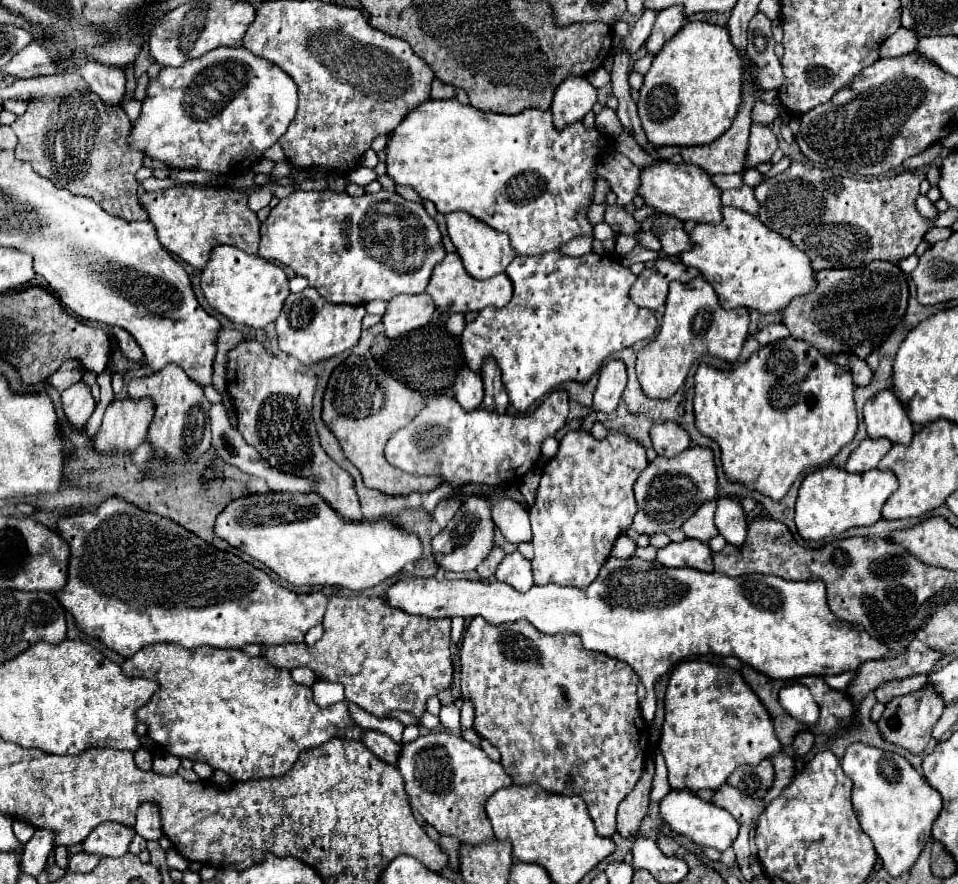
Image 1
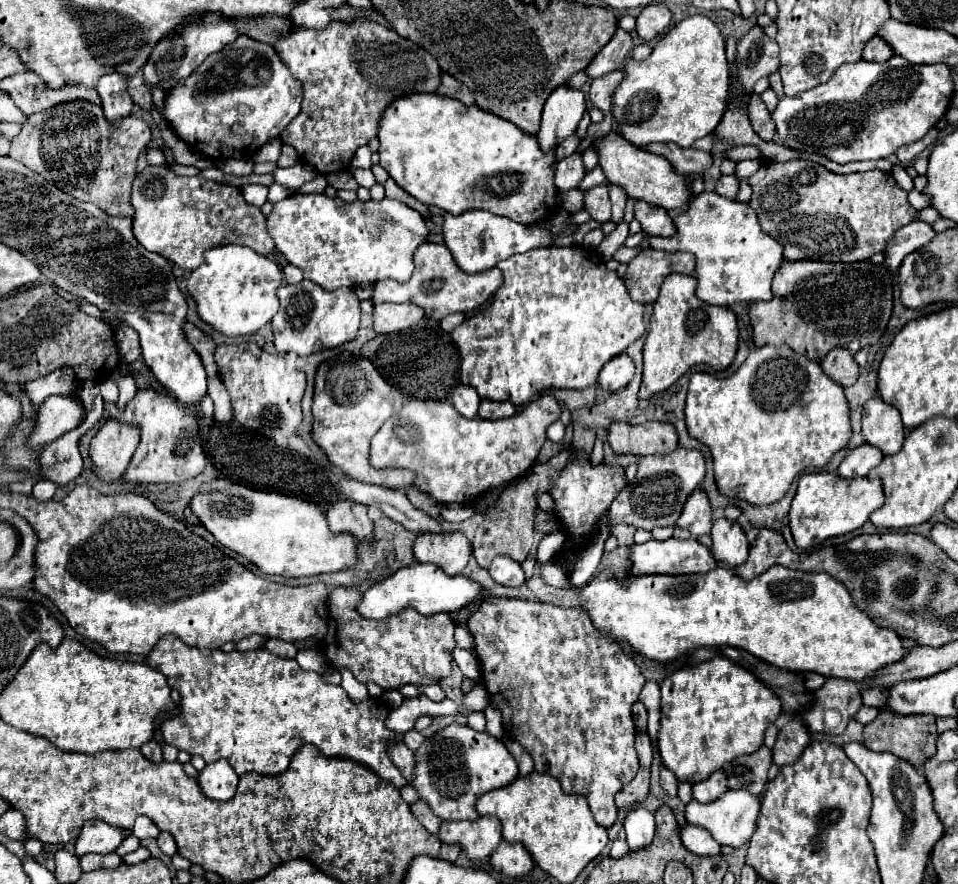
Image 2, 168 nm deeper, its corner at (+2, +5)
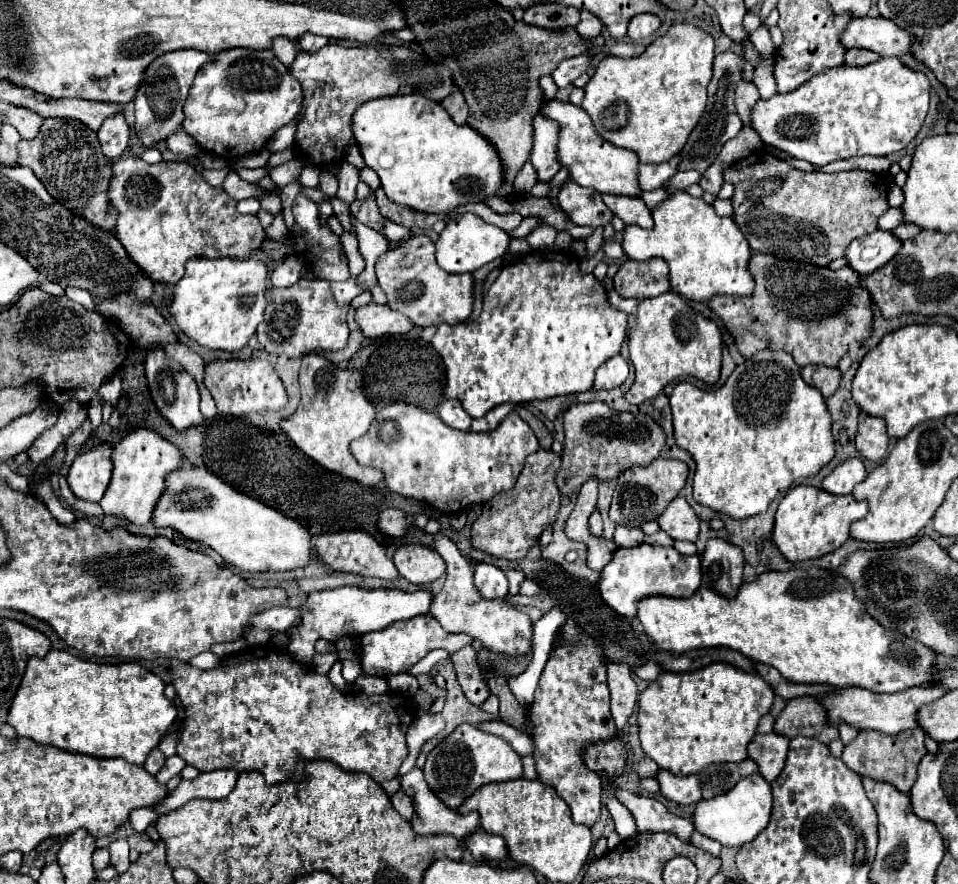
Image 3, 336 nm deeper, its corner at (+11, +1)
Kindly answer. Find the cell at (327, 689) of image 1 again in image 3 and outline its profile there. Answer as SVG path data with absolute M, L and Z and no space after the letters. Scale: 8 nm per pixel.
M335 661L335 663L333 663L333 667L331 667L331 671L327 673L327 677L329 677L329 681L331 681L331 685L333 685L335 689L339 689L339 691L343 691L343 693L351 691L351 683L347 683L347 681L343 679L343 675L341 675L341 661Z

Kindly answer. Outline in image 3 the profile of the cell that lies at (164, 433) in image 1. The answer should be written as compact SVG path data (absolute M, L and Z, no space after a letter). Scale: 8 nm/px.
M149 427L129 429L127 435L121 437L115 445L113 477L103 499L99 501L103 513L125 517L137 525L147 523L153 515L153 509L161 493L165 493L165 477L179 469L183 461L185 461L183 453L153 429Z

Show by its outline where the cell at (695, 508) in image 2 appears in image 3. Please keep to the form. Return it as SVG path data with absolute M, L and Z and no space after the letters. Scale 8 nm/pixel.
M675 497L657 523L675 541L697 541L699 517L685 501L685 497Z

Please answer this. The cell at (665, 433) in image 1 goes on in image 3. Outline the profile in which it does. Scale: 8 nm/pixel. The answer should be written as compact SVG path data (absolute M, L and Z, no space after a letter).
M605 403L571 405L565 413L565 449L563 463L557 473L559 491L573 495L589 479L613 479L631 465L649 465L665 447L663 429L649 415L617 413Z

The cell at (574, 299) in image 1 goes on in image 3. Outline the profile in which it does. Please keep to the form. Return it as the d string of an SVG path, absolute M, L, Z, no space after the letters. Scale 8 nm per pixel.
M535 251L513 263L505 263L483 299L479 319L437 327L431 345L445 363L445 397L459 399L471 417L483 417L501 403L529 403L589 391L597 367L613 355L619 355L627 337L627 317L627 313L607 301L607 293L595 275L583 273L577 259L571 259L567 253Z

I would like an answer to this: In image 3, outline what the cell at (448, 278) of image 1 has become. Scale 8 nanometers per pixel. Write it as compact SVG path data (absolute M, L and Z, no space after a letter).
M415 235L397 249L385 251L375 263L375 275L389 307L407 315L415 325L455 325L465 321L475 303L475 279L471 273L453 275L443 271L435 261L435 245L427 235Z

